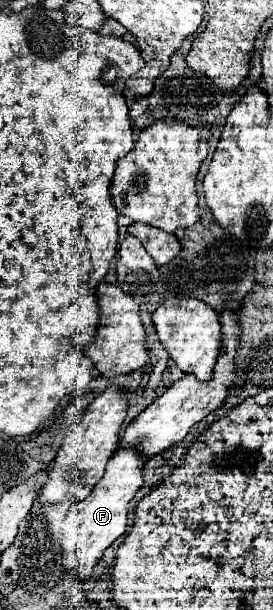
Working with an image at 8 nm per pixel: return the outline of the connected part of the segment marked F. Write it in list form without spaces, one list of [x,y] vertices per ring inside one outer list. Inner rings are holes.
[[[119,448],[107,462],[107,470],[95,484],[93,492],[85,500],[71,506],[61,538],[61,548],[63,566],[71,572],[77,572],[79,580],[87,580],[91,576],[105,548],[109,548],[109,544],[113,544],[113,540],[125,532],[129,500],[143,486],[143,466],[145,460],[141,460],[141,454],[135,448]]]

